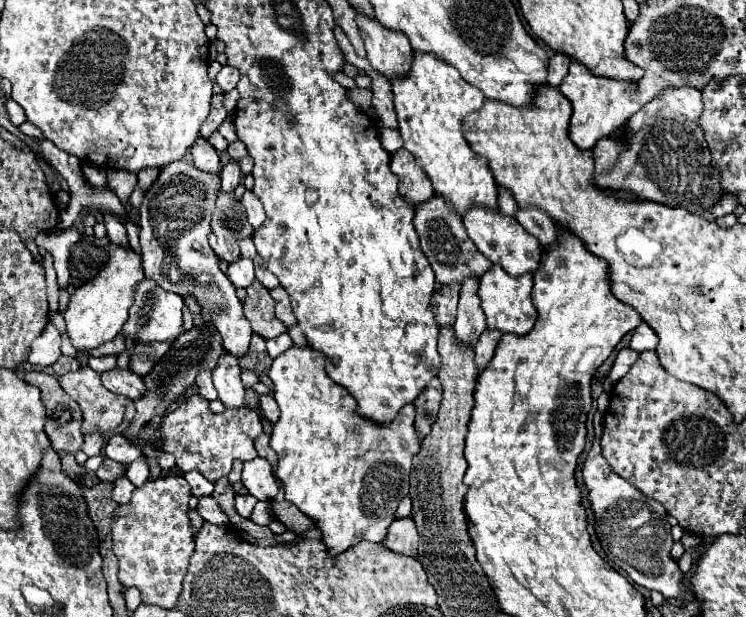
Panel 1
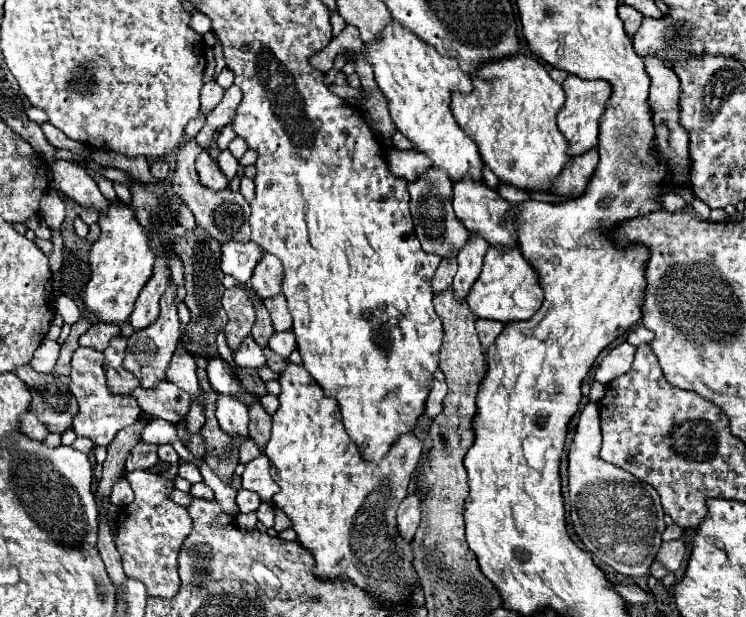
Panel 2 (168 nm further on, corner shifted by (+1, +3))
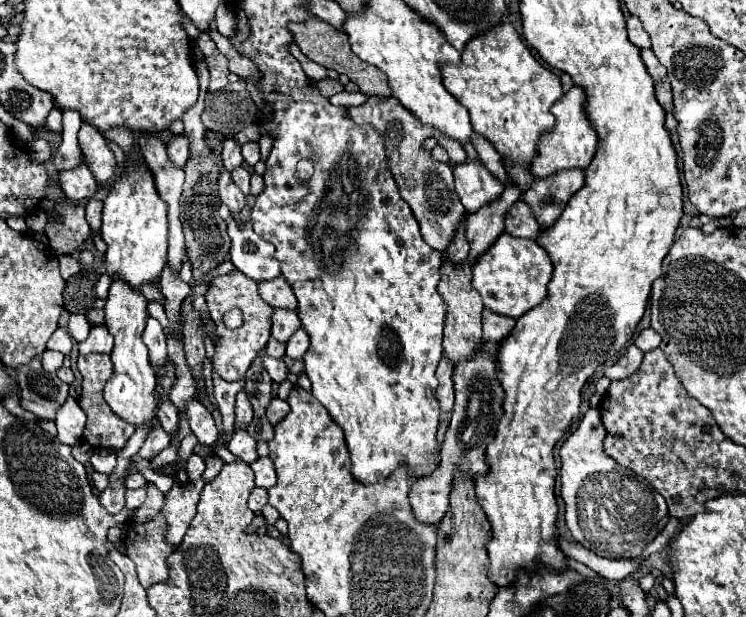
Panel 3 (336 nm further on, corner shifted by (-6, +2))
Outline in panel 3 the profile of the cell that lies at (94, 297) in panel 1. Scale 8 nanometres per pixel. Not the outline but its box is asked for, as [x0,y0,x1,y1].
[101,165,167,293]

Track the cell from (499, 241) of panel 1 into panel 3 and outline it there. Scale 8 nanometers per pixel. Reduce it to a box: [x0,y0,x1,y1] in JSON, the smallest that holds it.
[453,161,503,213]

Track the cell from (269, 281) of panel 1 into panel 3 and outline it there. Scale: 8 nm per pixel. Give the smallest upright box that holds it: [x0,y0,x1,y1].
[259,275,297,309]

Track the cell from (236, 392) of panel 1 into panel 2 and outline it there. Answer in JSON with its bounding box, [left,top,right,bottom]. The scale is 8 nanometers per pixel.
[216,396,248,438]

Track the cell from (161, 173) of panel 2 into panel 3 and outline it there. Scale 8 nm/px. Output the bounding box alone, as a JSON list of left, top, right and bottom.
[167,135,189,167]

